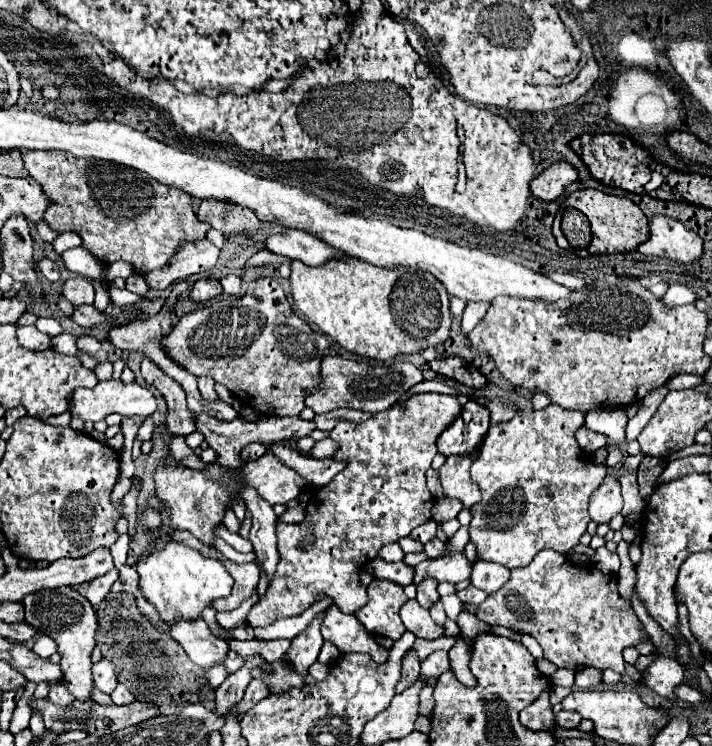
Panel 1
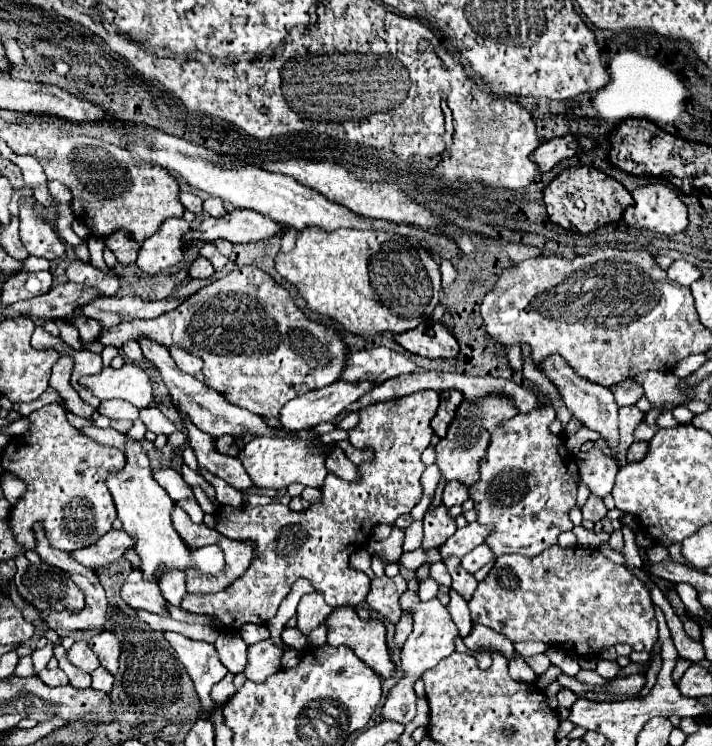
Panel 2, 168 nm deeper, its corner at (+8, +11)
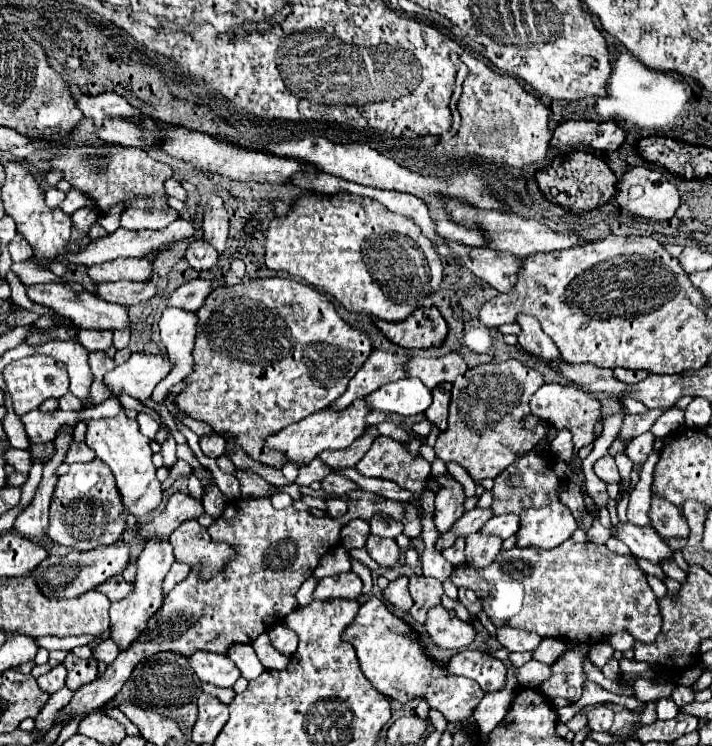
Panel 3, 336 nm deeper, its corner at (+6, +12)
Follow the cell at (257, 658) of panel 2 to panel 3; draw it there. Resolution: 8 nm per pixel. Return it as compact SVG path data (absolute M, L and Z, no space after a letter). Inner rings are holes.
M275 624L273 628L269 628L269 638L271 644L285 656L291 656L297 650L297 634L287 626L287 624Z

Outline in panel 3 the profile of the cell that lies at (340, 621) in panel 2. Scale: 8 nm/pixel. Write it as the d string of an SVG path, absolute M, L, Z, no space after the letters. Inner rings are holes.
M369 598L361 604L357 618L345 630L343 640L353 644L361 664L361 672L373 684L373 688L401 704L413 698L423 698L427 700L429 708L439 710L449 722L461 722L473 714L475 706L485 696L475 680L445 672L445 668L427 654L413 626L391 614L379 598Z

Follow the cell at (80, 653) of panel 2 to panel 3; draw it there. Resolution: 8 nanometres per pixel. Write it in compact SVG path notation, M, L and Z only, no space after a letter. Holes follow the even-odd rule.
M109 638L109 640L105 640L105 642L101 642L101 644L97 644L95 648L93 648L93 658L97 658L97 660L101 660L101 662L105 662L105 664L111 664L117 656L119 656L119 646Z

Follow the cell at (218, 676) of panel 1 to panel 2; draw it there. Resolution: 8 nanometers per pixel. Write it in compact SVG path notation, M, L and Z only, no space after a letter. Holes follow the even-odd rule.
M163 631L163 637L177 651L179 661L185 665L187 673L191 675L191 679L195 683L195 691L201 699L203 711L211 709L215 705L209 695L211 687L215 683L219 683L227 673L227 667L217 657L215 645L205 643L205 641L193 641L179 633L173 633L173 631Z

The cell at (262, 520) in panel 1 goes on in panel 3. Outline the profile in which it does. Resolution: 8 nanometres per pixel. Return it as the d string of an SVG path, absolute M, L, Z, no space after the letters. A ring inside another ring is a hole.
M373 350L373 354L367 358L367 362L361 366L361 370L351 378L345 394L331 404L331 408L347 408L353 404L353 400L363 398L377 388L407 378L405 364L411 360L407 354L391 354L385 350Z

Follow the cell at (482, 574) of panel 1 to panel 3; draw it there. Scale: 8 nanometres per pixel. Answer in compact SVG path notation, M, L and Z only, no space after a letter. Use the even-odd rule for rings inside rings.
M483 532L469 534L467 548L465 548L467 564L475 566L475 568L489 566L495 560L495 556L499 554L501 544L503 544L503 538L499 538L495 534L483 534Z

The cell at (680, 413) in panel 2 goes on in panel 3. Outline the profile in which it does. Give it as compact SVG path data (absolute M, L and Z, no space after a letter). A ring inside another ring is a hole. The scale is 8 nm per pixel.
M653 409L648 410L644 414L627 413L623 421L623 426L618 434L619 438L629 443L631 439L649 431L655 420L657 420L663 412L665 411Z

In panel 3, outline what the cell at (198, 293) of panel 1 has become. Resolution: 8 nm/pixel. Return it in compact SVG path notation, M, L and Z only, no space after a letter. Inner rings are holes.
M203 238L201 240L195 240L189 244L187 248L187 254L185 254L187 262L195 268L195 270L209 270L217 264L217 258L219 258L219 252L209 244L205 242Z

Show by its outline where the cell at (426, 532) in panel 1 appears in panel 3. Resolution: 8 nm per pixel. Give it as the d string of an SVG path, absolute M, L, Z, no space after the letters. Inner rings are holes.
M369 536L365 544L369 556L383 568L391 568L399 562L399 546L391 538L379 538L379 536Z

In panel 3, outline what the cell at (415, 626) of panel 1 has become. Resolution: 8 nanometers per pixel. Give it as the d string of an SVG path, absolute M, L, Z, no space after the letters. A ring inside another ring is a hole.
M443 606L431 608L425 630L441 648L467 648L475 640L475 628L457 616L451 616Z

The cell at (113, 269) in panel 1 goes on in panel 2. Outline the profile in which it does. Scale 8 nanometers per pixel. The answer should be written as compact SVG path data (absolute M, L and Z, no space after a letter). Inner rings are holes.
M117 231L117 233L109 235L109 237L105 237L105 245L115 253L119 263L135 263L139 245L129 237L129 233Z

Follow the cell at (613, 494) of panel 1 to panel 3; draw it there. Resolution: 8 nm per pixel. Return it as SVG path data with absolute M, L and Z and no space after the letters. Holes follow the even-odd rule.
M603 456L595 462L595 474L605 482L605 484L611 484L611 482L619 482L619 472L617 472L617 464L615 464L615 458L611 456Z

